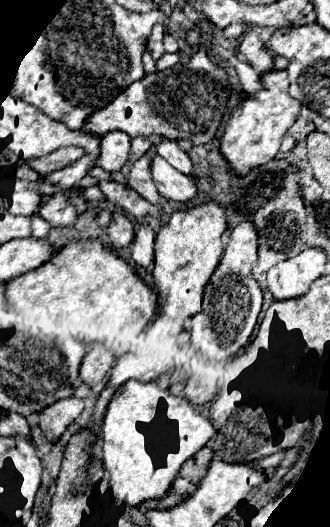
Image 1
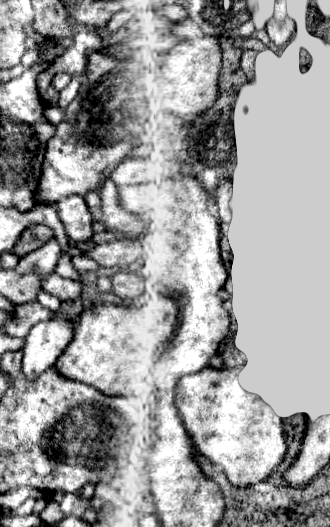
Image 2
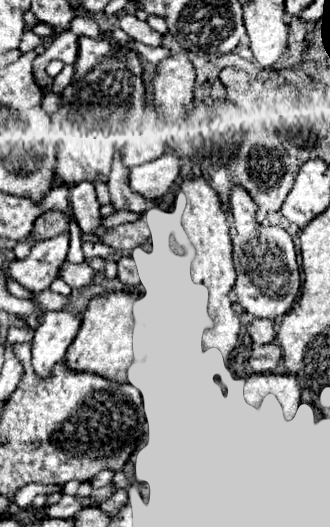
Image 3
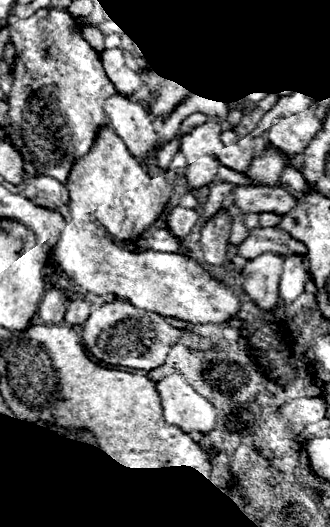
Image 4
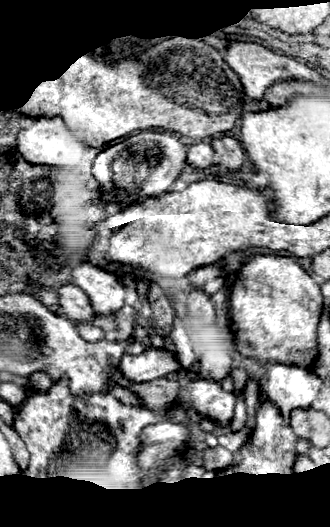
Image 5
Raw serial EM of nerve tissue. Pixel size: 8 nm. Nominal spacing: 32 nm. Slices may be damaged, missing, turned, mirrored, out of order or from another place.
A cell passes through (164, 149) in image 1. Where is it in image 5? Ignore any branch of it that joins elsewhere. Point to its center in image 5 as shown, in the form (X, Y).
(75, 302)

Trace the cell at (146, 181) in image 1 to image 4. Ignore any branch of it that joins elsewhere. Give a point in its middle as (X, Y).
(269, 240)

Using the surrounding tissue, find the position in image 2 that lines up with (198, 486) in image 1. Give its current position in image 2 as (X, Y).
(301, 425)

